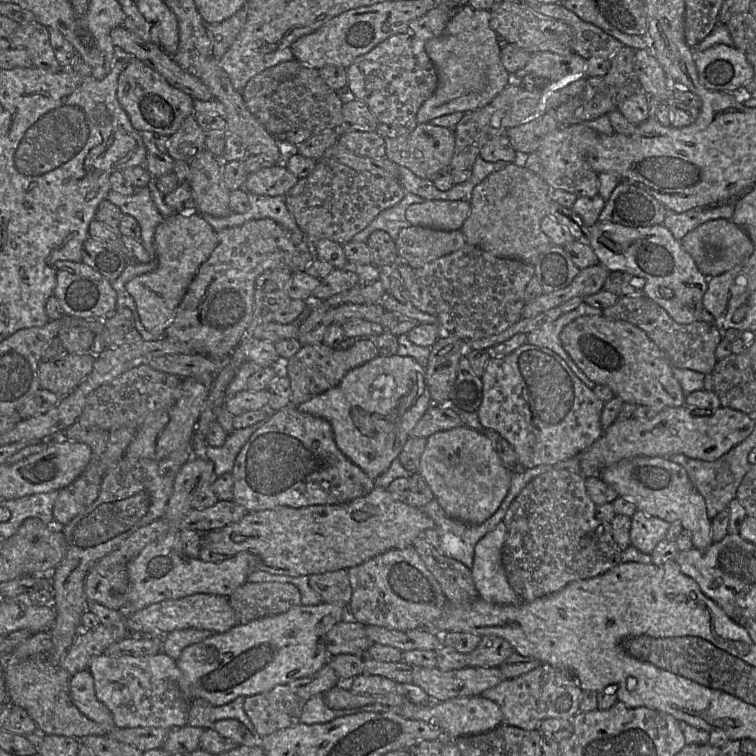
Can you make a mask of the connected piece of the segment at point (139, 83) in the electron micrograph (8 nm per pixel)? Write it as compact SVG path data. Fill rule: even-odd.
M128 57L119 76L117 98L132 126L139 132L170 136L179 130L188 116L196 115L194 98L169 84L157 71L134 57Z

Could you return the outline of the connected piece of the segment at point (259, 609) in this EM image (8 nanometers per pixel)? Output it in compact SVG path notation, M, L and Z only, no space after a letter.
M246 581L228 599L238 623L281 614L301 604L299 589L292 583L279 582Z

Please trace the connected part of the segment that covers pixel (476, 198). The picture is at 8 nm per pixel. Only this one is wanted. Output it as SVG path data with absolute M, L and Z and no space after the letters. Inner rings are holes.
M509 164L491 173L473 189L469 201L471 210L460 229L466 245L498 257L536 265L551 246L556 246L541 229L542 220L551 215L551 189L538 174L525 166Z

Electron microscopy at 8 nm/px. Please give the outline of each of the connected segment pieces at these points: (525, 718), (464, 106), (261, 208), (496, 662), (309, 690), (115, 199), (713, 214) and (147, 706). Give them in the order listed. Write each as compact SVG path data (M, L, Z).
M542 664L517 678L504 679L495 687L483 691L480 696L499 705L503 713L502 724L527 731L537 730L541 721L548 718L571 720L580 711L583 690L575 676Z
M469 5L457 8L443 33L425 45L437 72L437 88L420 107L416 123L429 123L444 115L484 107L510 85L511 74L501 62L502 41L490 27L491 11L475 10Z
M249 192L248 199L249 209L244 213L237 213L237 216L245 215L250 217L250 220L272 219L284 227L294 239L306 241L305 234L287 209L284 197L264 196Z
M485 635L482 636L477 648L466 655L466 663L469 667L499 667L513 653L513 647L506 640Z
M327 663L320 670L308 677L277 685L268 691L245 697L243 709L253 725L258 743L277 730L298 724L303 706L312 696L324 694L341 683L342 681Z
M136 187L135 194L131 196L110 191L106 200L119 207L124 215L137 220L141 229L140 242L154 256L155 229L165 217L155 206L149 189L147 187Z
M725 202L708 207L696 207L681 213L668 211L662 225L669 229L677 240L681 240L701 224L713 219L731 219L733 214L734 205Z
M104 653L91 660L88 670L94 679L96 697L110 710L117 728L171 729L187 724L190 702L180 689L176 660L167 654L114 657Z

